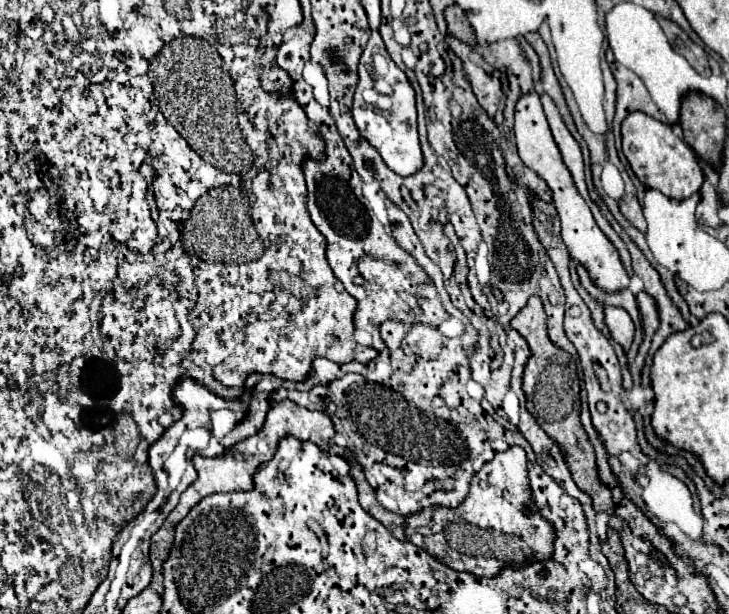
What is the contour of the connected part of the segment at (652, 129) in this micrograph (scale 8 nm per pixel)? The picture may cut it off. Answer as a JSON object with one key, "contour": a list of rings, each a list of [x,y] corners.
{"contour":[[[630,114],[622,126],[622,152],[628,158],[634,174],[646,188],[660,190],[668,198],[684,200],[702,188],[704,172],[692,148],[678,138],[664,122],[648,118],[648,114]]]}

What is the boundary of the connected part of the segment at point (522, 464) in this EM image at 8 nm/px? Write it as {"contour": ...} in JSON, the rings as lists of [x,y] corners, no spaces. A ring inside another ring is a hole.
{"contour":[[[512,446],[506,452],[498,452],[494,460],[486,462],[480,472],[474,474],[470,484],[470,494],[466,500],[456,508],[448,510],[424,510],[420,514],[402,516],[386,510],[376,500],[374,488],[366,482],[366,478],[360,478],[356,474],[354,478],[360,494],[360,506],[374,516],[378,522],[382,522],[388,530],[392,526],[400,526],[396,530],[396,538],[404,542],[412,542],[418,548],[424,550],[428,542],[420,538],[420,534],[404,534],[404,530],[432,530],[432,526],[452,526],[452,530],[444,530],[444,538],[448,542],[448,556],[444,556],[444,564],[458,572],[470,572],[476,576],[494,578],[504,568],[524,568],[532,562],[544,562],[552,558],[554,552],[554,540],[556,540],[556,528],[540,514],[538,506],[534,504],[530,496],[530,480],[526,470],[526,454],[520,446]],[[462,522],[472,526],[462,526]]]}

